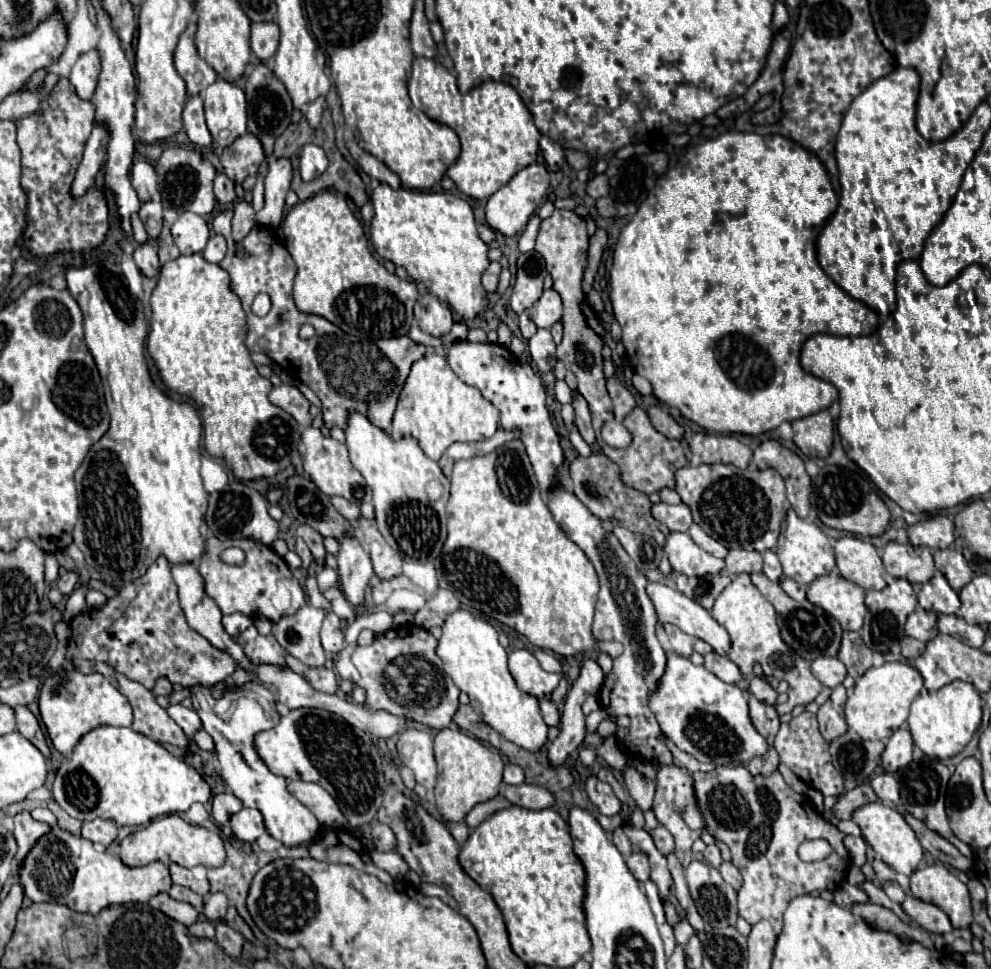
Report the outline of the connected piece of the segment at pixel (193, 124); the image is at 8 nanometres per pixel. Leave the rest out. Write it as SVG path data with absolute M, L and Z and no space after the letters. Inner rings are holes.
M191 96L183 108L183 126L189 136L189 140L197 146L211 146L213 138L209 134L209 128L205 124L203 116L203 98L201 96Z

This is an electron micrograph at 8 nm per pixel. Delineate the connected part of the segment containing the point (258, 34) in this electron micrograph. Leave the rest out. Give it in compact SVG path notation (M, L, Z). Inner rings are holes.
M275 22L251 24L251 50L259 62L269 62L277 52L279 26Z

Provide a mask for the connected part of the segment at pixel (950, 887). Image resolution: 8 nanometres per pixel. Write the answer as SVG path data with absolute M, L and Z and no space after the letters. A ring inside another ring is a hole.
M931 864L919 868L911 876L911 892L915 898L939 906L949 916L953 928L971 926L973 914L971 914L969 890L943 864ZM967 910L969 910L969 922L967 922Z

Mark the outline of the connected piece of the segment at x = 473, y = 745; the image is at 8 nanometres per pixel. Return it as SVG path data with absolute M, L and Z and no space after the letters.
M453 728L439 730L439 734L435 736L435 760L439 768L435 802L445 822L461 822L475 804L487 802L497 796L499 784L503 782L503 760L499 752L493 752L477 738L471 738Z

